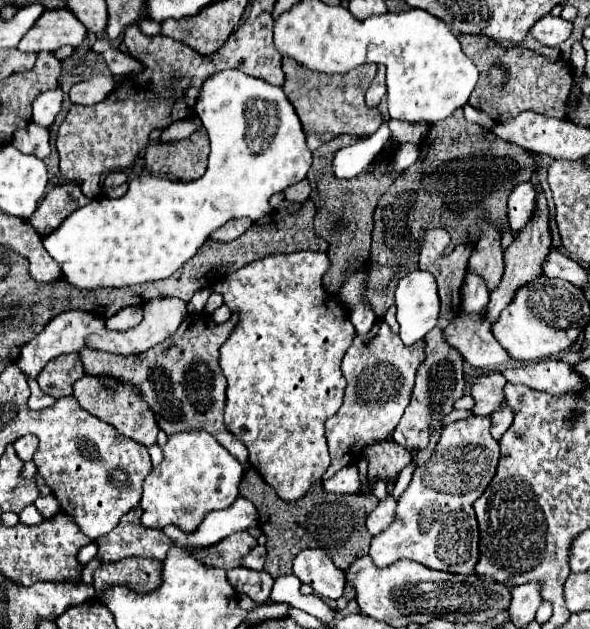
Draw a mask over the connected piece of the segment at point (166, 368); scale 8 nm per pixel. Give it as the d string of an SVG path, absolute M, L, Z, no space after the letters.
M188 313L186 321L182 321L182 325L178 327L178 331L174 335L170 335L166 341L162 341L160 345L140 353L140 355L130 355L130 357L114 357L110 353L102 353L96 349L82 349L80 359L84 363L84 371L88 375L108 375L112 379L130 383L132 387L136 387L140 391L140 397L148 403L150 411L156 417L156 423L160 427L160 431L164 431L168 437L182 433L182 431L192 431L192 429L200 429L210 433L224 449L230 451L230 455L234 455L240 465L244 467L244 471L250 469L250 461L248 461L248 451L244 449L244 445L224 427L224 405L226 405L226 379L218 367L218 349L220 345L226 341L226 337L230 335L230 331L236 325L236 317L230 317L226 323L216 325L212 321L210 315L204 313Z

